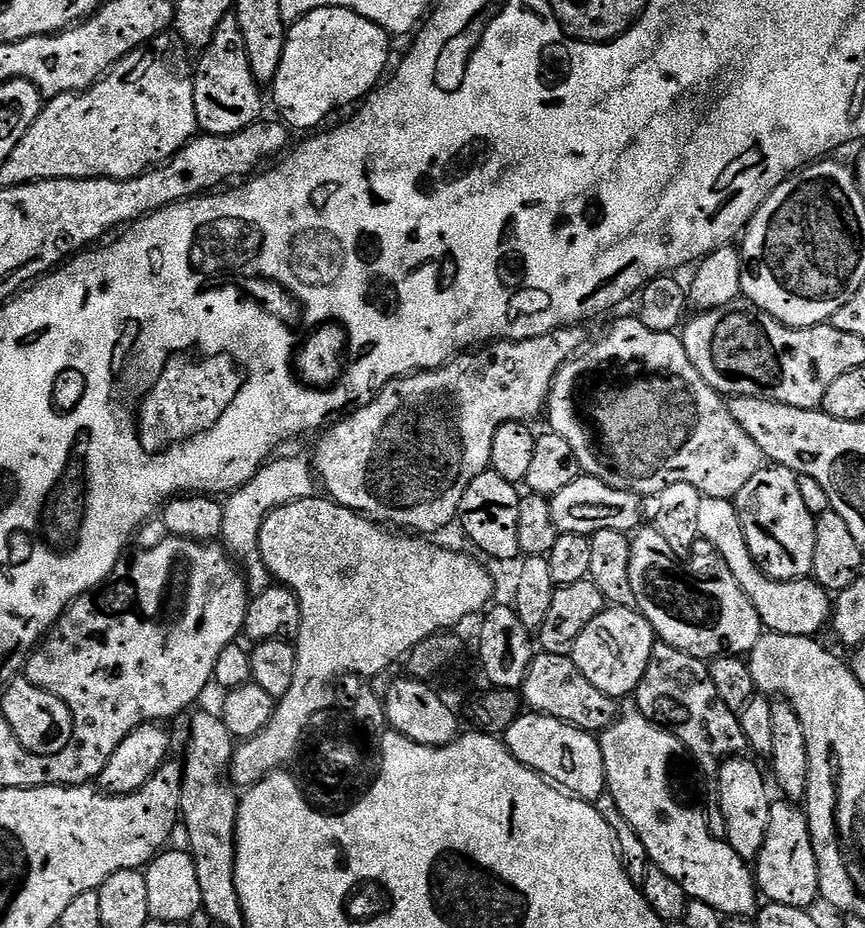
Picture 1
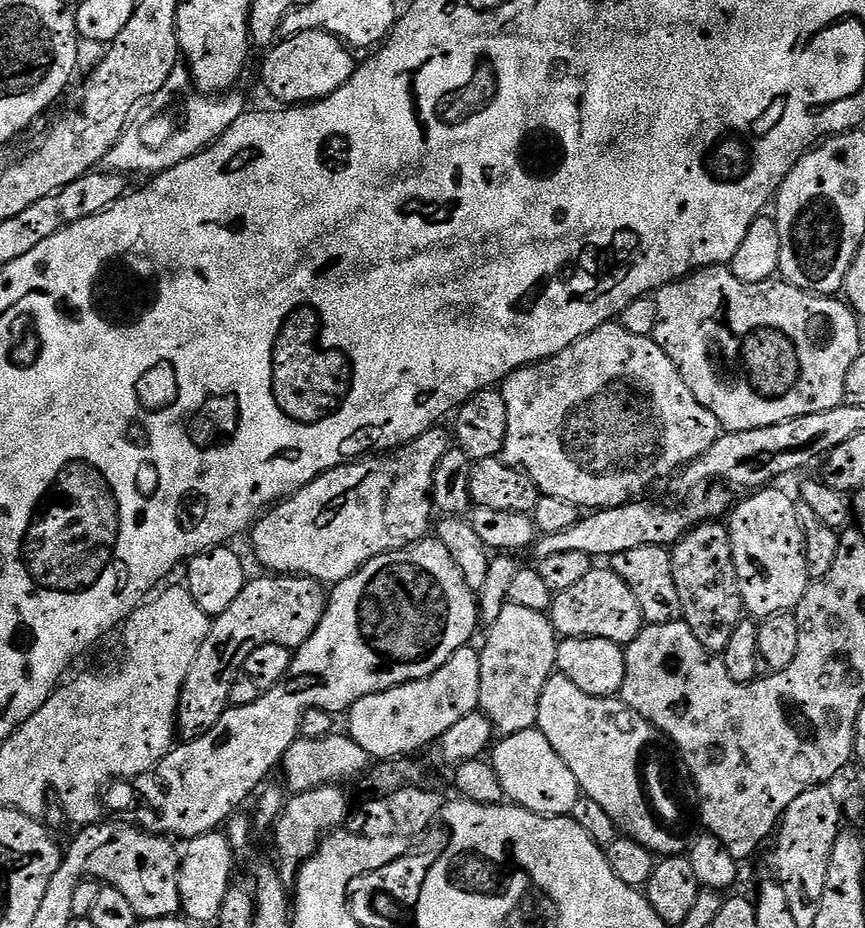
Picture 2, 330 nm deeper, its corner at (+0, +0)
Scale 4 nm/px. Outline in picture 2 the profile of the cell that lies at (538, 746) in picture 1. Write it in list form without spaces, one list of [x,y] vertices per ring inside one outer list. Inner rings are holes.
[[[536,728],[503,737],[491,749],[490,763],[498,774],[498,782],[502,782],[505,797],[539,816],[571,817],[574,802],[578,802],[582,795],[570,766],[562,762],[554,746]]]

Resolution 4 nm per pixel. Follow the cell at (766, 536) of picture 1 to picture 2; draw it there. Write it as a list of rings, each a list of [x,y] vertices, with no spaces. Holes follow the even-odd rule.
[[[764,486],[753,491],[744,501],[733,507],[726,520],[730,534],[730,546],[734,554],[734,566],[738,570],[738,582],[742,590],[742,602],[753,617],[767,618],[780,613],[791,613],[796,603],[804,597],[810,583],[808,563],[804,553],[804,528],[798,518],[798,504],[776,486]]]

